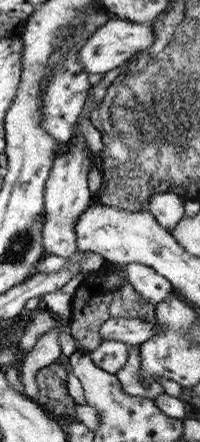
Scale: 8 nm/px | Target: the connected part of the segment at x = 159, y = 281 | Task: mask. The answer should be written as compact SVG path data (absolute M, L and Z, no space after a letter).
M131 263L123 265L120 269L132 289L142 296L144 301L153 306L162 301L171 291L174 291L172 284L151 267Z

